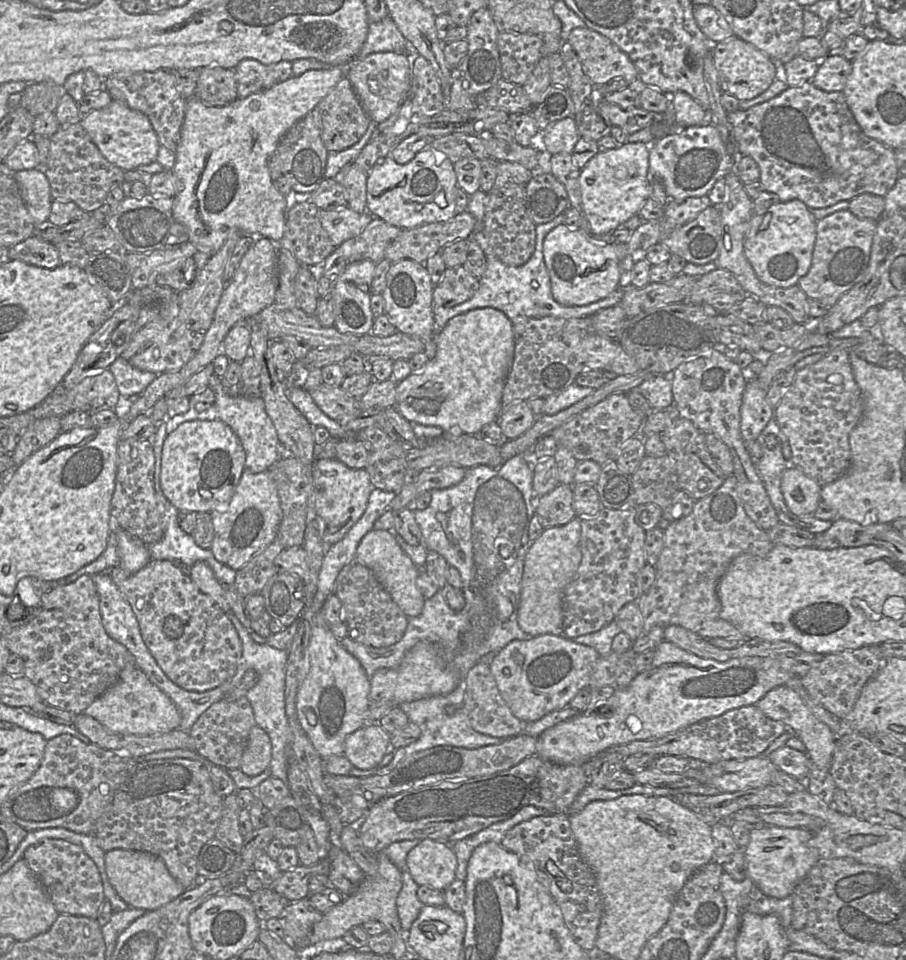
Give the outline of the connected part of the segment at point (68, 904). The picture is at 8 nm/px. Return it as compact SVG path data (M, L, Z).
M45 839L29 846L22 859L42 883L59 914L97 920L105 900L103 884L97 866L82 848L62 839Z

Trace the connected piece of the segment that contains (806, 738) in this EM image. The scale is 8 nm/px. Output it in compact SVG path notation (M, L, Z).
M787 686L775 687L767 692L757 702L756 706L770 719L786 725L802 741L806 747L806 754L813 765L829 771L837 735L826 724L816 718L793 689Z

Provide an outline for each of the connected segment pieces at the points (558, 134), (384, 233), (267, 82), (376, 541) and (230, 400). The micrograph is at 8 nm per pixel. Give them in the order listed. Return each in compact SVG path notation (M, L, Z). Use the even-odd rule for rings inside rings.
M566 117L550 124L542 132L539 142L544 150L550 154L572 154L580 135L574 117Z
M372 216L372 221L359 235L345 240L326 258L324 265L309 267L314 269L319 277L325 276L334 282L352 263L361 260L370 260L378 263L385 258L384 253L388 245L402 232L402 229L388 224L377 216Z
M244 59L233 70L238 83L237 97L240 99L268 90L293 76L290 61L263 64L255 59Z
M374 528L370 530L360 541L356 558L373 572L379 583L408 618L421 614L425 598L416 584L421 569L416 567L404 553L390 531Z
M215 393L212 416L227 424L239 438L246 455L245 468L252 473L266 471L282 457L291 457L279 442L274 424L268 416L264 401L260 396Z

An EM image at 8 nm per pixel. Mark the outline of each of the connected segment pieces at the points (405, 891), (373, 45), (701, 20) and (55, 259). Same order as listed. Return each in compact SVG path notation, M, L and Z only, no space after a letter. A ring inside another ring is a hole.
M408 870L401 871L402 888L397 896L396 906L404 931L408 931L419 916L424 904L417 896L419 885Z
M388 15L379 22L369 24L366 40L357 56L363 59L377 52L397 52L409 54L410 45Z
M694 5L695 21L712 44L735 36L725 18L711 5Z
M38 233L16 244L14 247L9 248L9 257L11 260L20 260L27 264L45 269L54 269L62 264L56 247L43 240Z

